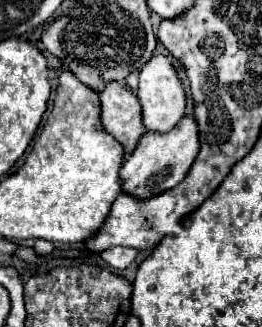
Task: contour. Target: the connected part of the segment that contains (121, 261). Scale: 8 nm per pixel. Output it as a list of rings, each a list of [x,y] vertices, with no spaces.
[[[120,246],[118,248],[108,248],[100,254],[100,258],[116,270],[126,270],[130,266],[130,262],[136,258],[136,250],[134,248],[132,250],[130,248],[120,248]]]

